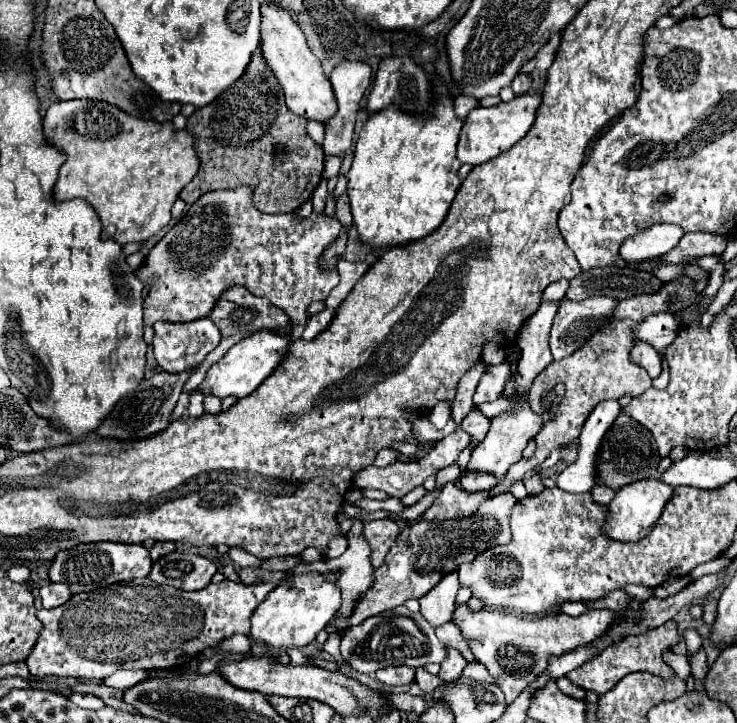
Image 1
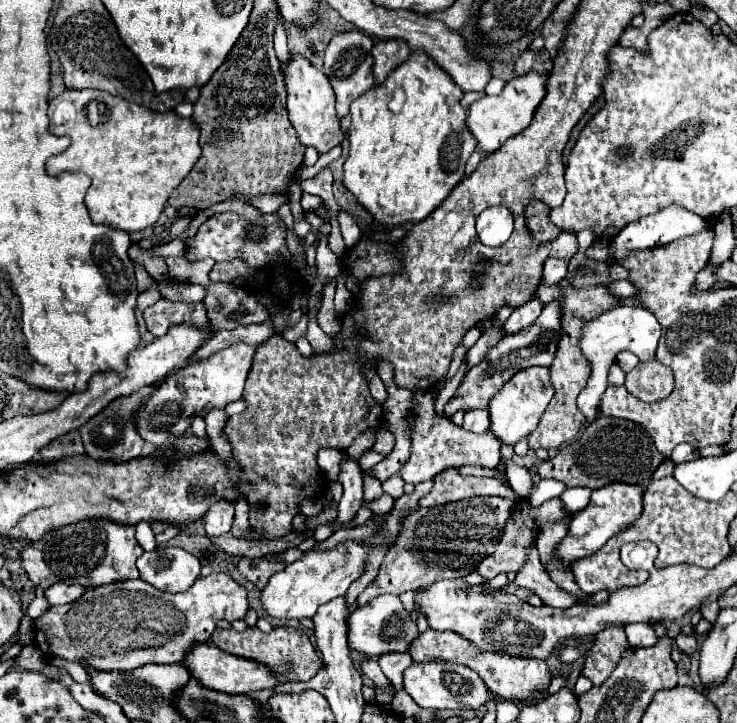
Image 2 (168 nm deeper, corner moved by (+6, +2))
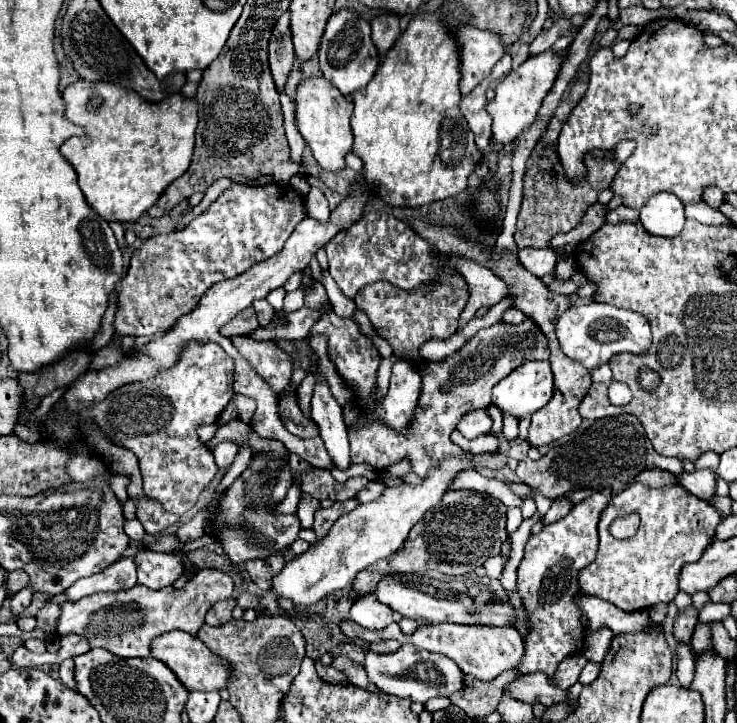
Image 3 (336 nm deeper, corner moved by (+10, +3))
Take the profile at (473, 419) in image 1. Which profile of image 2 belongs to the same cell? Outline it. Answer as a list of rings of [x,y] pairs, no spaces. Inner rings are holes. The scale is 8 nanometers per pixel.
[[[469,410],[465,412],[463,428],[475,434],[483,434],[489,430],[489,410]]]

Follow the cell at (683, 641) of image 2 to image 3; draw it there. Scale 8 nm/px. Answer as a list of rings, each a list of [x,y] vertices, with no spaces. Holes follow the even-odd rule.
[[[693,607],[685,609],[685,611],[679,611],[677,619],[675,619],[675,629],[673,629],[673,635],[679,643],[689,643],[691,641],[691,635],[693,635],[693,629],[695,629],[695,623],[697,623],[697,613]]]

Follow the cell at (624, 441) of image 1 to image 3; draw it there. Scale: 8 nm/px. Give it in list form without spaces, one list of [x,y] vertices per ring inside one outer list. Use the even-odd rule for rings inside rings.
[[[617,415],[615,425],[611,417],[599,419],[573,441],[565,443],[563,451],[561,447],[553,447],[539,461],[523,459],[517,467],[517,477],[525,485],[535,487],[547,499],[557,499],[573,489],[603,489],[613,487],[615,483],[631,483],[641,471],[653,465],[671,471],[673,475],[679,475],[679,471],[683,469],[679,459],[665,459],[655,453],[649,439],[643,435],[643,425],[639,423],[639,419],[635,419],[633,415]]]

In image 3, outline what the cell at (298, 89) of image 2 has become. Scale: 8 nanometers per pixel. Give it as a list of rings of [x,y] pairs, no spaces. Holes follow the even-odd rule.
[[[309,77],[297,85],[295,93],[295,125],[301,137],[311,147],[317,163],[327,171],[339,171],[345,167],[345,153],[351,151],[353,133],[349,127],[353,103],[343,97],[329,81],[323,77]]]

